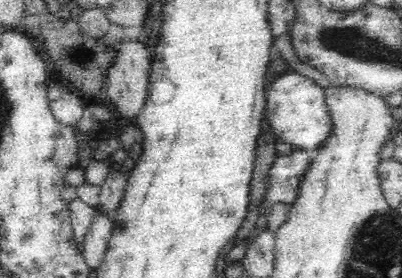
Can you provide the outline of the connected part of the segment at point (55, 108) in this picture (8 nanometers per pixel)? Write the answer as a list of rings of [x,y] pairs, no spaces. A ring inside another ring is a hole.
[[[49,79],[47,81],[49,91],[50,108],[57,120],[63,123],[75,124],[84,114],[83,101],[73,95],[67,87],[63,87],[59,81]]]

